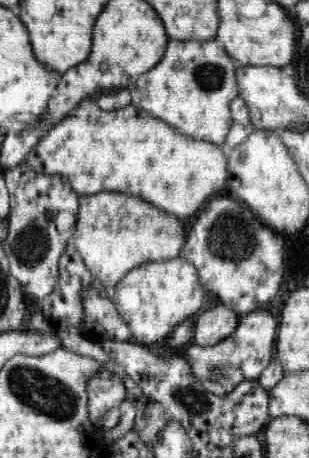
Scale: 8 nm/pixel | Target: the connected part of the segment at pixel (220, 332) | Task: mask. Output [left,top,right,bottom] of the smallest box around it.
[192,294,239,346]

